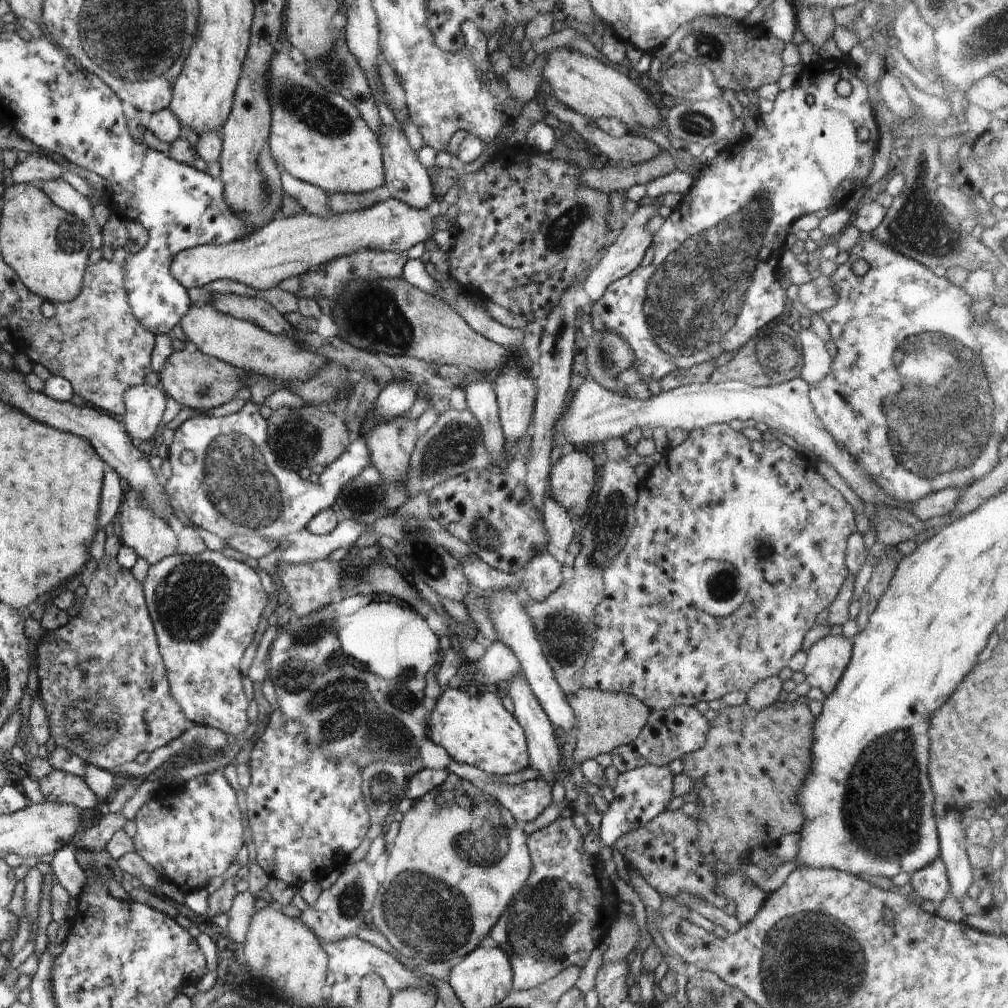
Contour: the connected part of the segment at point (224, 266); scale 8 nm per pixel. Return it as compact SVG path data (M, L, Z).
M388 199L353 213L330 214L319 217L300 213L293 217L274 219L241 239L222 245L198 245L175 254L170 263L170 274L182 291L208 287L210 282L230 278L258 290L273 289L285 278L314 271L322 263L360 249L386 252L407 251L434 234L435 207L418 210L398 199Z

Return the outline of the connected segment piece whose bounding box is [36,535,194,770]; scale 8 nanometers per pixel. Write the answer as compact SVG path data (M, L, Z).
M112 535L106 539L104 555L97 560L98 567L96 571L85 580L84 585L86 586L87 592L81 602L77 616L71 617L64 626L47 632L44 631L37 644L38 694L47 710L52 738L54 738L58 747L66 747L72 754L84 759L87 763L102 767L104 770L112 770L112 768L116 768L116 766L120 766L125 762L133 761L140 752L148 752L150 754L156 749L166 746L170 741L178 739L188 728L194 726L194 723L186 718L180 705L170 694L166 667L159 651L155 628L150 618L148 607L146 606L144 586L139 580L134 578L131 569L120 566L116 559L118 558L118 550L122 548L122 545L121 539L116 535Z

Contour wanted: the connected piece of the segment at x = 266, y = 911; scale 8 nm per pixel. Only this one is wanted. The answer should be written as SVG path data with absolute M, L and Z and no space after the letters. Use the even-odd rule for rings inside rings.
M269 904L253 914L242 945L245 961L252 970L268 976L292 1000L302 1006L322 1004L322 987L329 971L329 956L321 947L319 938L299 918L286 916Z

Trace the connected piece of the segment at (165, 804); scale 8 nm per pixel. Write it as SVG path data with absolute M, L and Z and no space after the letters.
M225 768L184 782L168 798L152 797L133 819L136 822L134 851L164 881L176 884L185 894L203 889L214 876L222 876L245 844L236 791L224 777Z

